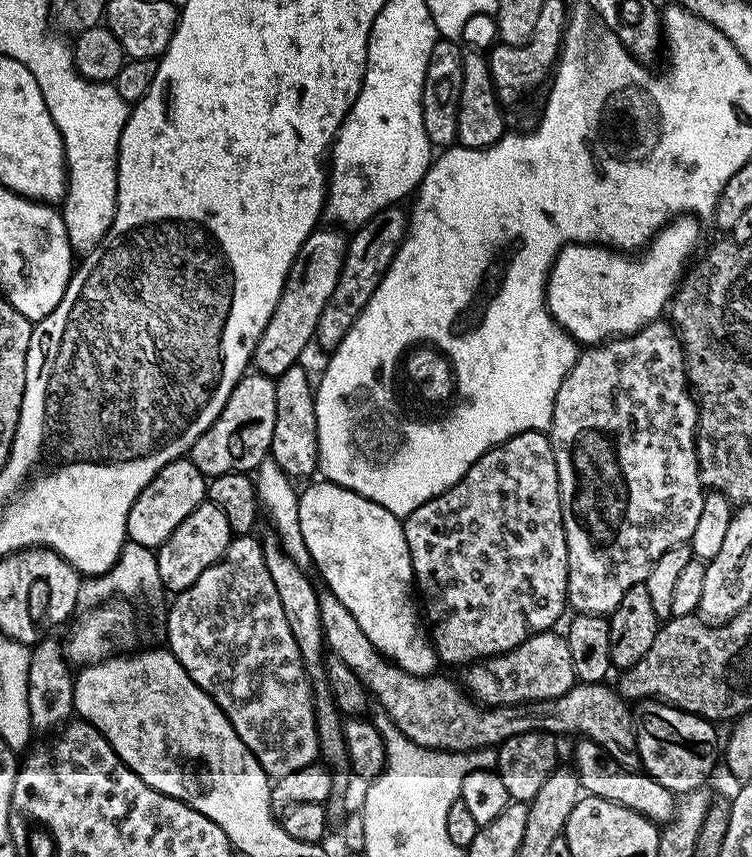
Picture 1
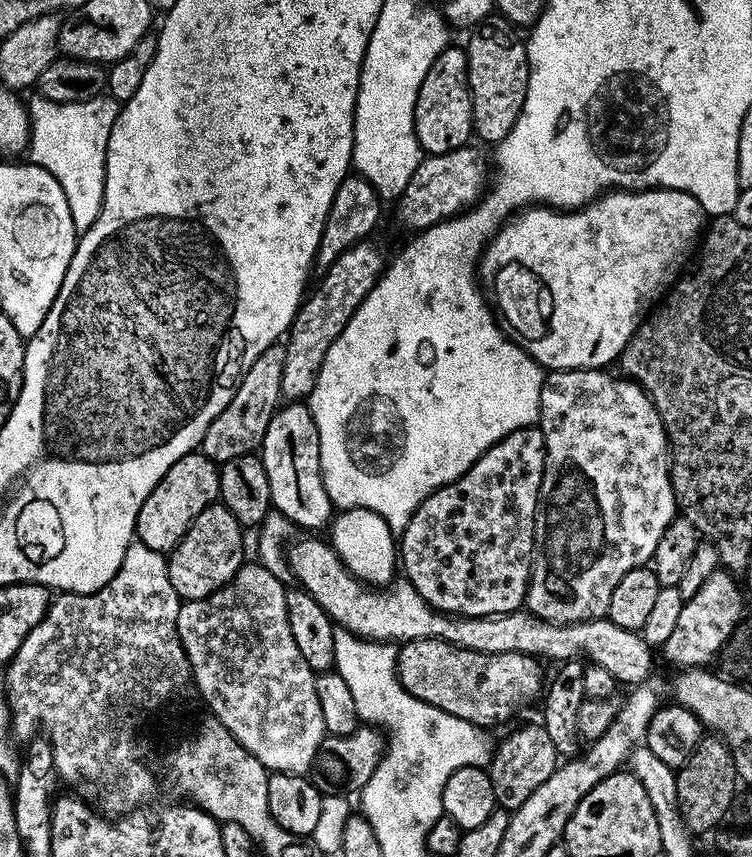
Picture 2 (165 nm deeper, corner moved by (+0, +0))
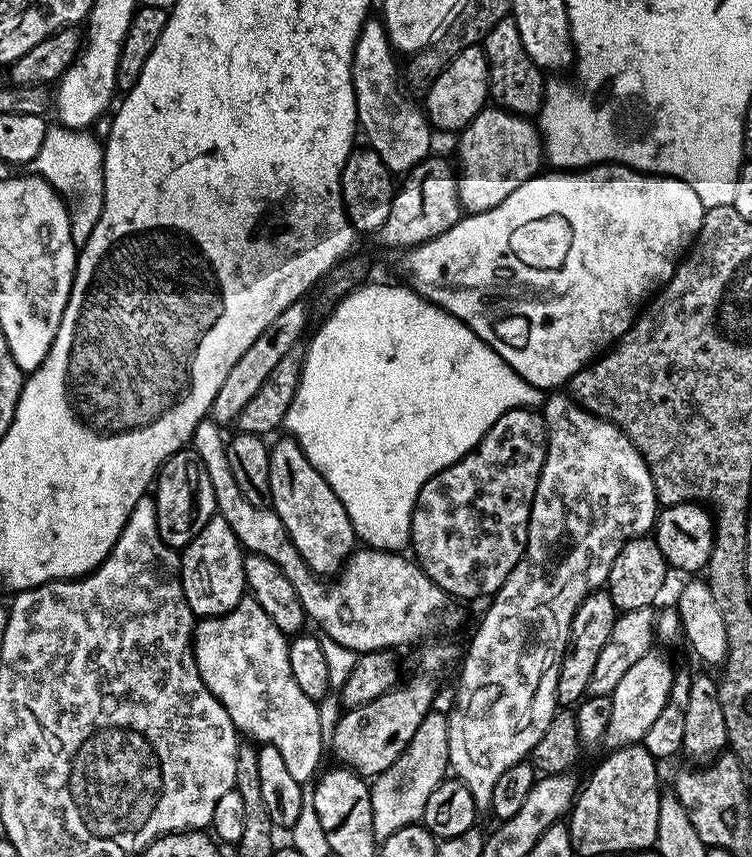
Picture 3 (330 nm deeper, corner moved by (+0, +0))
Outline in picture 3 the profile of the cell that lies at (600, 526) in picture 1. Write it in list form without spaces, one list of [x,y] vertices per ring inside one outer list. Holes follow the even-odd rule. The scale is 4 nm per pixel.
[[[560,394],[549,395],[542,405],[544,425],[548,431],[548,446],[544,450],[542,474],[536,480],[536,493],[528,519],[528,541],[524,547],[524,553],[518,566],[514,566],[514,570],[510,570],[510,578],[506,578],[506,582],[502,582],[502,586],[496,591],[496,595],[491,597],[489,604],[492,605],[485,610],[484,617],[481,618],[480,625],[477,626],[476,633],[473,634],[472,641],[468,644],[468,652],[466,648],[463,653],[462,663],[458,668],[460,685],[456,688],[456,709],[447,713],[448,766],[451,775],[455,779],[461,780],[466,786],[466,790],[470,790],[476,803],[476,811],[480,814],[487,813],[491,809],[494,786],[497,785],[498,778],[502,778],[502,774],[505,770],[510,770],[510,766],[527,761],[531,757],[534,746],[538,746],[538,738],[542,738],[542,734],[546,734],[546,726],[550,726],[554,714],[558,711],[556,691],[558,690],[560,663],[564,657],[564,649],[568,647],[568,631],[572,629],[572,619],[578,606],[590,593],[603,589],[607,585],[610,566],[614,566],[614,558],[618,558],[624,543],[636,536],[649,535],[653,531],[658,515],[658,501],[654,482],[650,478],[648,463],[644,461],[642,454],[634,446],[634,442],[630,442],[624,429],[581,408],[571,395],[556,395]]]

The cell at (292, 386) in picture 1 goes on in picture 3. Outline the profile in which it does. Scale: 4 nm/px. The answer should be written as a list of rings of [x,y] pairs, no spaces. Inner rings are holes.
[[[283,439],[276,445],[273,443],[268,450],[272,507],[278,518],[282,518],[306,566],[310,566],[317,576],[335,577],[357,547],[356,532],[342,502],[338,502],[338,494],[330,490],[326,478],[322,478],[322,474],[318,474],[318,470],[308,461],[298,441]]]

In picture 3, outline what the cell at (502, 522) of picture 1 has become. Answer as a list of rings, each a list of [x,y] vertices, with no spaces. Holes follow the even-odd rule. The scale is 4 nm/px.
[[[515,408],[502,414],[471,452],[424,483],[412,511],[410,552],[424,573],[443,592],[460,602],[476,600],[479,596],[491,598],[502,582],[510,578],[510,570],[518,566],[528,541],[528,519],[547,446],[548,431],[543,411]]]

